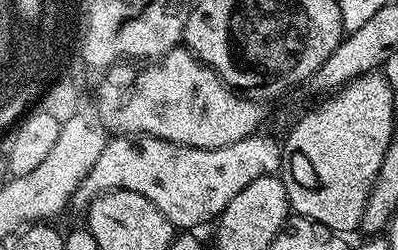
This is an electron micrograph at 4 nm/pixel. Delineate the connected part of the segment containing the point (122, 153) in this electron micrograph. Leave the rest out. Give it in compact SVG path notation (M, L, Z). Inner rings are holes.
M256 132L250 138L237 140L237 144L208 150L182 146L164 138L112 137L101 156L97 156L97 164L93 164L81 188L77 188L74 205L86 208L107 190L128 190L145 196L180 231L194 231L194 226L214 223L241 188L253 184L253 180L261 180L261 176L280 173L280 143L278 146L273 139L261 135Z

